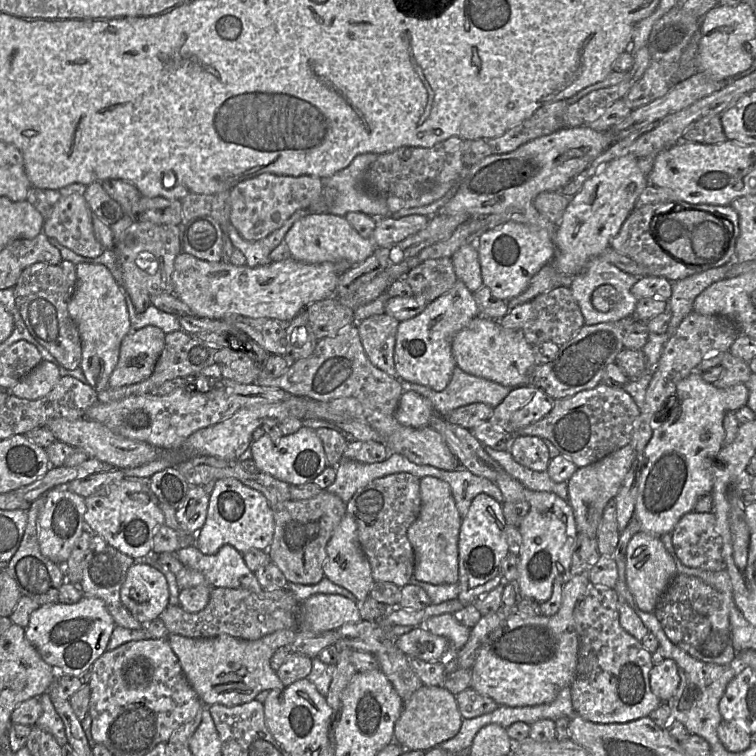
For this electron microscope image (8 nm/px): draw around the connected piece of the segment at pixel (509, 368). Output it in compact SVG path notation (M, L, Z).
M481 315L475 317L466 328L454 335L452 354L456 365L464 372L510 388L529 385L532 371L537 365L532 345L525 340L521 331L504 328L499 321Z

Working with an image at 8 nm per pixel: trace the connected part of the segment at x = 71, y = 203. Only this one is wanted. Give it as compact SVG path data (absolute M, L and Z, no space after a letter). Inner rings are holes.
M61 195L53 204L51 216L45 220L42 232L78 255L95 258L105 248L95 236L92 216L83 195Z

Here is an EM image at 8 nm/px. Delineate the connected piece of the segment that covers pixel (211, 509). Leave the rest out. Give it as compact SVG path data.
M221 478L215 482L210 494L206 521L199 532L196 547L205 555L216 554L224 545L231 545L238 552L244 553L252 548L265 551L271 544L275 523L271 506L265 496L234 478Z

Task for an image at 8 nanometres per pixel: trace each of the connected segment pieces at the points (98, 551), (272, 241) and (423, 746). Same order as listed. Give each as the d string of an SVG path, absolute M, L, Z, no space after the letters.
M93 534L88 553L83 562L82 578L79 588L84 596L101 599L112 616L116 626L137 630L142 624L134 619L120 599L120 590L128 569L136 562L135 559L109 545L101 536Z
M307 209L296 211L279 229L257 241L248 241L243 238L231 223L227 226L227 232L234 247L241 250L245 255L246 265L248 267L257 267L270 262L269 255L272 250L284 240L285 235L293 224L308 214L312 213Z
M423 685L404 703L395 723L393 741L404 750L426 752L457 735L463 720L455 695L443 687Z

